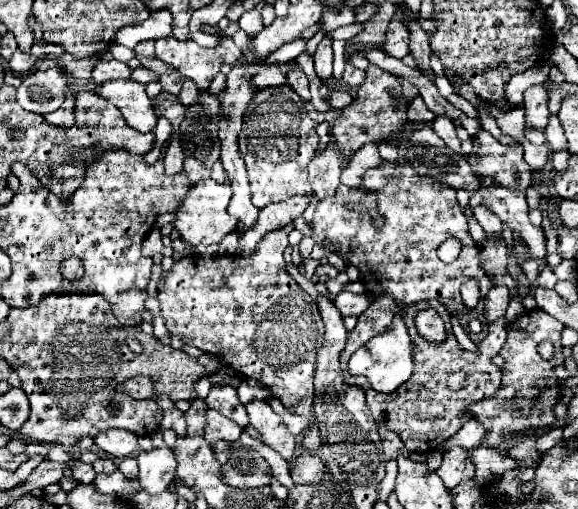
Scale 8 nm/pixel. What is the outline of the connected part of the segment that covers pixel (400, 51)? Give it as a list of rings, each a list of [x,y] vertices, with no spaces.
[[[393,16],[393,20],[389,22],[387,26],[387,34],[385,34],[385,42],[383,42],[383,52],[401,60],[409,54],[409,48],[407,48],[407,42],[409,42],[409,34],[405,30],[405,26],[401,26],[401,20],[397,20],[397,16]]]

